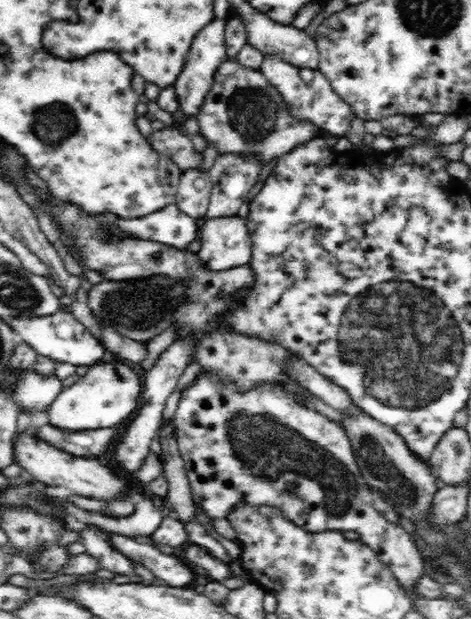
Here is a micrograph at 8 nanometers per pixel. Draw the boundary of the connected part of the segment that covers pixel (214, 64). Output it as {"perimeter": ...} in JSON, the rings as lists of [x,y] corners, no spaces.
{"perimeter":[[[214,18],[192,41],[184,67],[173,81],[173,88],[178,102],[178,113],[184,119],[196,117],[204,105],[204,99],[208,95],[214,83],[214,77],[218,73],[218,67],[225,61],[232,59],[226,51],[224,26],[226,19]]]}

